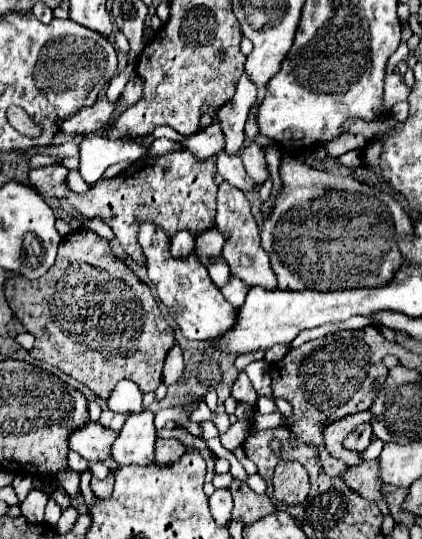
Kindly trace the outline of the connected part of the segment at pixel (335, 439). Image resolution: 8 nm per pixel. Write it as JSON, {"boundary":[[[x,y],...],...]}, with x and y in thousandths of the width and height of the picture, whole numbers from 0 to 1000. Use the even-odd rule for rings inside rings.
{"boundary":[[[846,764],[846,768],[832,768],[827,776],[813,776],[813,779],[799,779],[799,783],[784,783],[780,790],[770,790],[770,827],[775,835],[813,853],[818,861],[855,861],[855,839],[836,839],[836,835],[822,835],[813,827],[813,816],[822,813],[822,805],[832,798],[841,798],[846,790],[865,787],[865,783],[879,783],[879,768],[874,764]]]}

